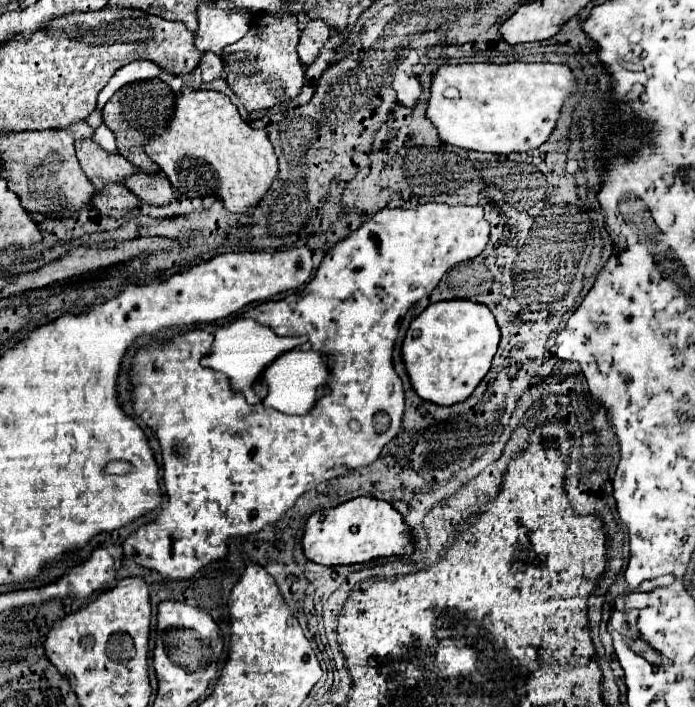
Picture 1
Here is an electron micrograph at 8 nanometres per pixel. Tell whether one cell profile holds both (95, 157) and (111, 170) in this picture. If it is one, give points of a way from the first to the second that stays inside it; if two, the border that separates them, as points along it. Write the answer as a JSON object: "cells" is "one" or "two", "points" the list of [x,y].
{"cells":"one","points":[[103,163]]}

